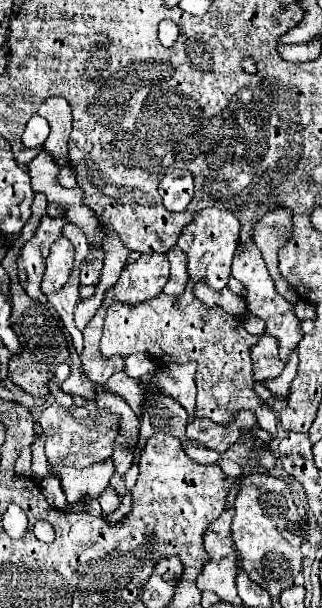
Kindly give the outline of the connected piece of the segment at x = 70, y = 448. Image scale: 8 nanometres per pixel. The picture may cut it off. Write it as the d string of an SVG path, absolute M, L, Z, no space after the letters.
M90 400L88 402L88 412L90 416L84 420L74 420L70 418L70 410L62 408L58 402L48 406L40 414L40 426L46 434L46 458L50 464L64 464L64 466L74 466L74 468L86 468L94 462L106 460L112 454L112 440L118 432L118 416L112 412L100 412L96 404Z

